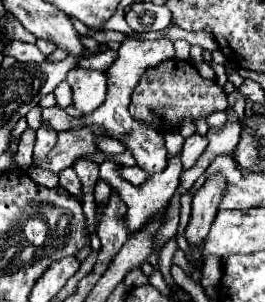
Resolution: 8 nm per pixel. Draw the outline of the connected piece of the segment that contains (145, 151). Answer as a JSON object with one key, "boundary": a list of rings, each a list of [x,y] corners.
{"boundary":[[[126,38],[120,48],[118,48],[118,58],[114,64],[106,70],[108,90],[106,102],[96,109],[94,112],[84,115],[81,118],[73,118],[67,115],[65,110],[58,107],[41,108],[43,122],[54,128],[57,132],[80,129],[92,124],[103,127],[110,137],[121,141],[136,158],[136,164],[140,168],[144,168],[148,174],[158,174],[162,172],[162,168],[166,168],[168,160],[166,160],[166,148],[164,148],[164,136],[160,132],[156,132],[154,128],[148,128],[146,124],[140,124],[138,120],[134,120],[128,111],[131,103],[131,94],[138,84],[142,74],[146,68],[159,64],[162,60],[170,60],[174,58],[174,46],[168,38],[160,38],[160,40],[132,40]]]}

